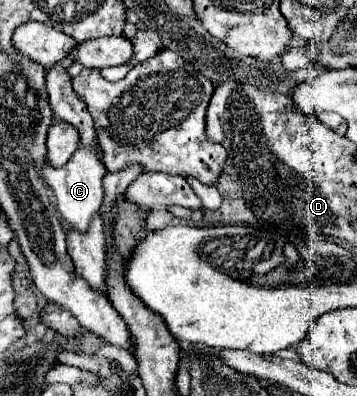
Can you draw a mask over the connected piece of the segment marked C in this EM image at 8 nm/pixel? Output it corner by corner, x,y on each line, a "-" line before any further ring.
95,140
93,146
81,146
75,150
75,154
69,158
69,162
63,168
52,168
48,165
39,166
42,176
49,182
57,196
57,208
61,214
61,222
65,228
75,228
79,232
85,232
93,214
101,208
103,202
103,176
107,174
107,168
101,162
101,148

